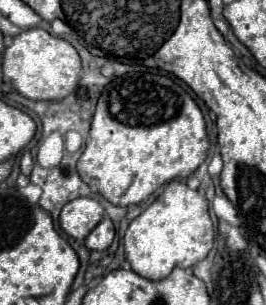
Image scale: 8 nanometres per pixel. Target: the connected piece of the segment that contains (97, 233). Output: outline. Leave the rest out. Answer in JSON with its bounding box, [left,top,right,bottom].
[85,217,115,251]

